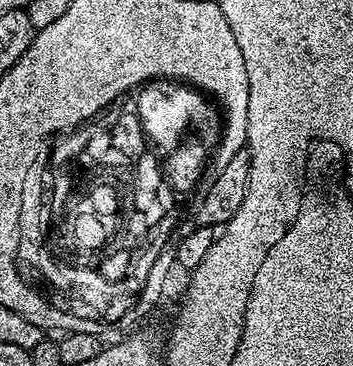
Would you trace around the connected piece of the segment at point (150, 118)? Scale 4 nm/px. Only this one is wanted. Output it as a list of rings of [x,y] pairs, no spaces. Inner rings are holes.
[[[151,82],[143,88],[141,96],[141,123],[145,132],[133,132],[135,140],[155,142],[159,154],[143,154],[143,160],[203,160],[205,148],[213,142],[217,118],[195,94],[177,82]]]

